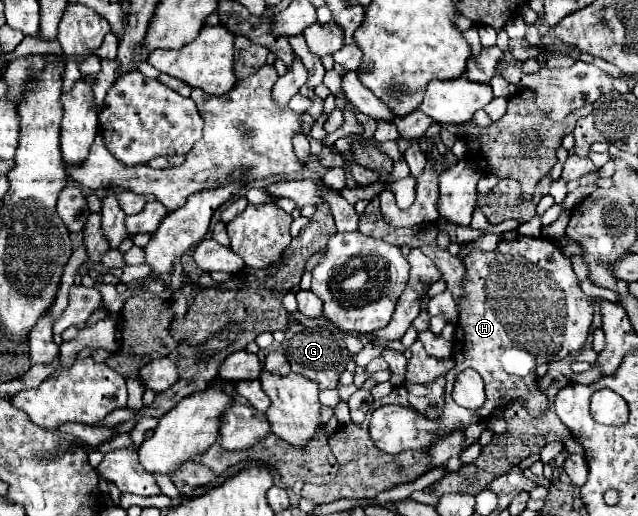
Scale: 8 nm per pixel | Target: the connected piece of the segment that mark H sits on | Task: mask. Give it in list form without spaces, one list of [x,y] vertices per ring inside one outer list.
[[[520,235],[516,240],[500,242],[495,251],[474,248],[463,262],[466,263],[466,301],[460,305],[454,359],[456,369],[472,367],[482,375],[486,383],[486,403],[476,411],[464,411],[464,407],[452,401],[452,391],[446,387],[442,421],[430,421],[414,413],[412,407],[378,407],[370,419],[370,435],[376,447],[386,453],[428,449],[438,433],[484,421],[520,397],[526,401],[526,409],[532,417],[542,417],[546,397],[538,391],[536,367],[574,355],[586,345],[592,325],[590,299],[580,289],[572,261],[548,239]]]

